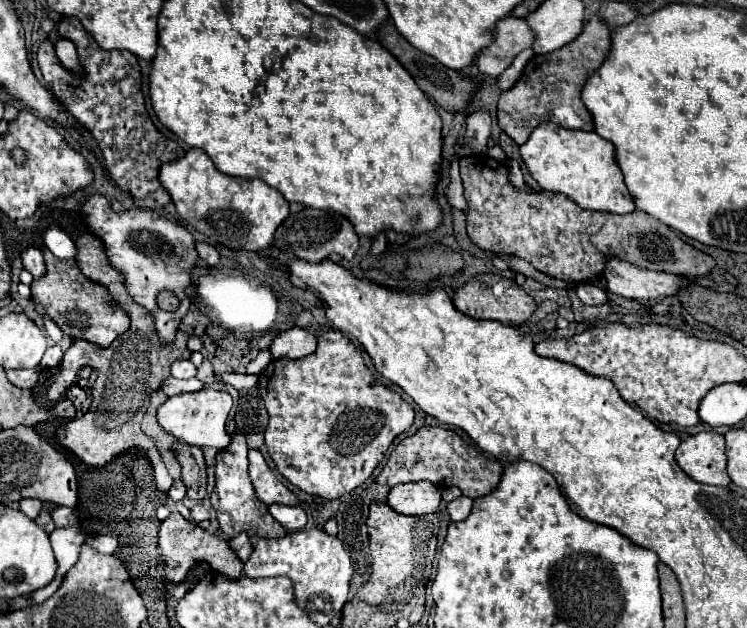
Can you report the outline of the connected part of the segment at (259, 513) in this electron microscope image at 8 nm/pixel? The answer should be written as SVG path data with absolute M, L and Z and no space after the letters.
M235 435L229 443L227 449L223 449L217 455L217 463L215 463L215 489L211 493L211 505L217 511L217 519L219 519L219 527L223 531L225 537L235 537L239 533L255 533L255 535L263 535L263 537L285 537L287 531L281 529L281 525L269 515L267 505L259 501L259 497L255 495L255 489L249 481L249 473L247 473L247 445L245 445L245 437L243 435Z

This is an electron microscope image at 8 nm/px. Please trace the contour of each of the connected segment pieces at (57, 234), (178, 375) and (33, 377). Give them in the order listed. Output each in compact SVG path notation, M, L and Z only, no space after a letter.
M55 223L47 227L47 231L43 235L43 241L45 241L47 249L59 259L75 259L75 255L77 255L77 247L71 241L71 237Z
M175 361L171 365L171 375L175 379L187 379L187 377L195 377L197 375L197 367L193 365L193 361Z
M11 369L7 371L7 379L21 389L33 389L39 381L39 371L37 369Z

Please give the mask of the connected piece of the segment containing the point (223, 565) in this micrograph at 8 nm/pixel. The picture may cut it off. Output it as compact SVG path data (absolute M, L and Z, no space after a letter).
M179 513L170 514L165 520L161 522L158 534L158 546L161 551L161 561L151 565L145 575L147 577L159 577L163 581L173 581L179 583L185 579L187 571L193 567L193 563L197 561L207 561L215 571L225 573L231 579L239 579L243 573L243 563L239 561L239 557L231 551L229 541L225 537L213 535L203 531L197 523L185 519Z

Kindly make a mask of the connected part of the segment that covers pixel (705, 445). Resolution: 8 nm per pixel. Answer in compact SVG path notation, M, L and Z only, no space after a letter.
M705 431L687 437L675 451L677 465L697 483L727 487L731 483L727 475L725 439L715 431Z

